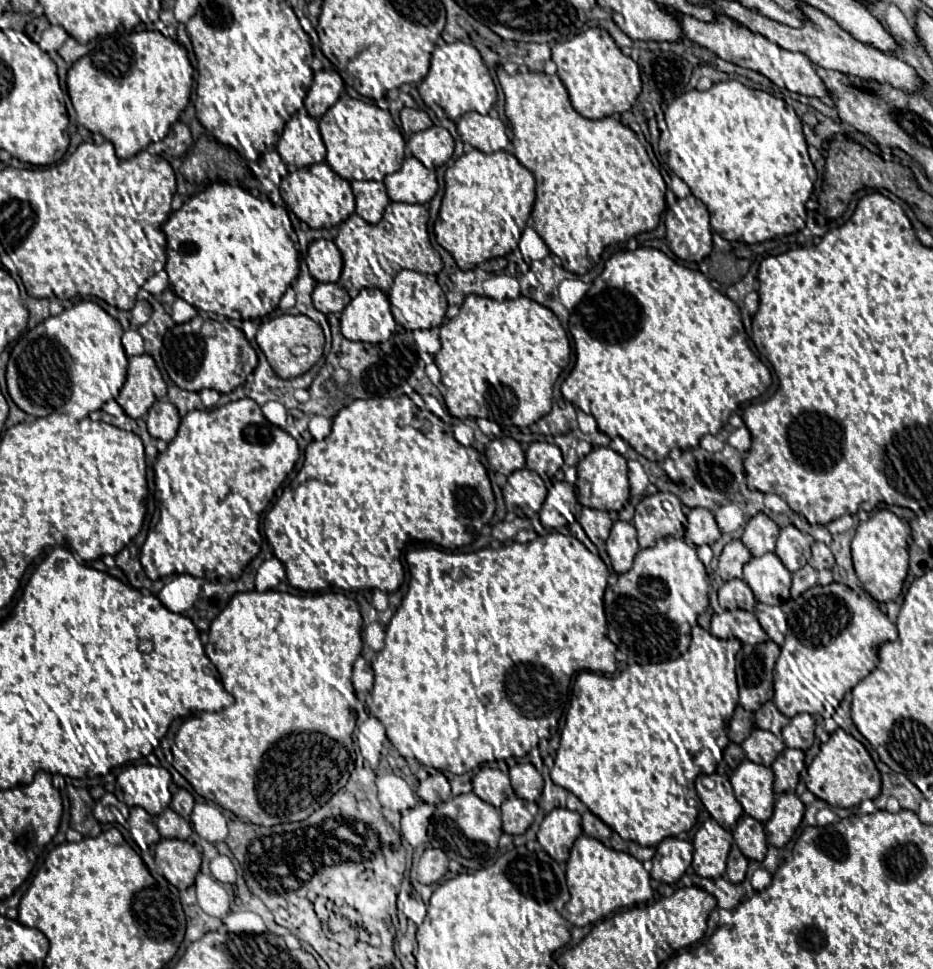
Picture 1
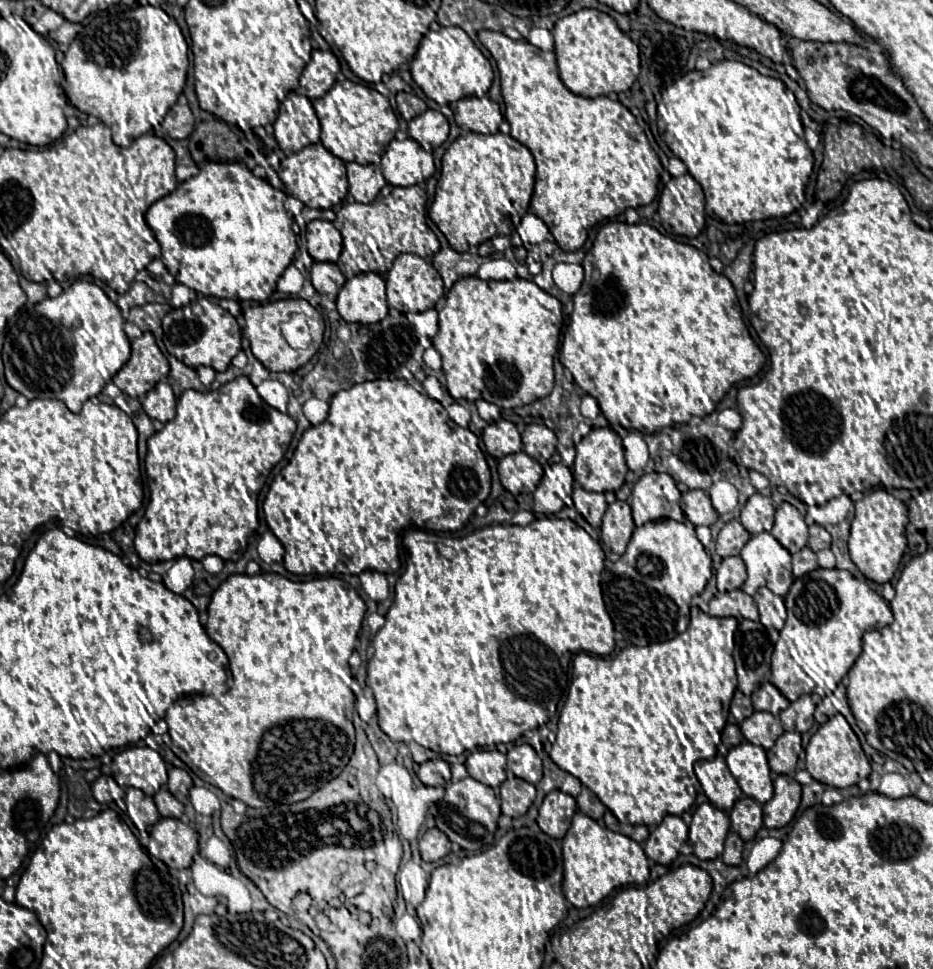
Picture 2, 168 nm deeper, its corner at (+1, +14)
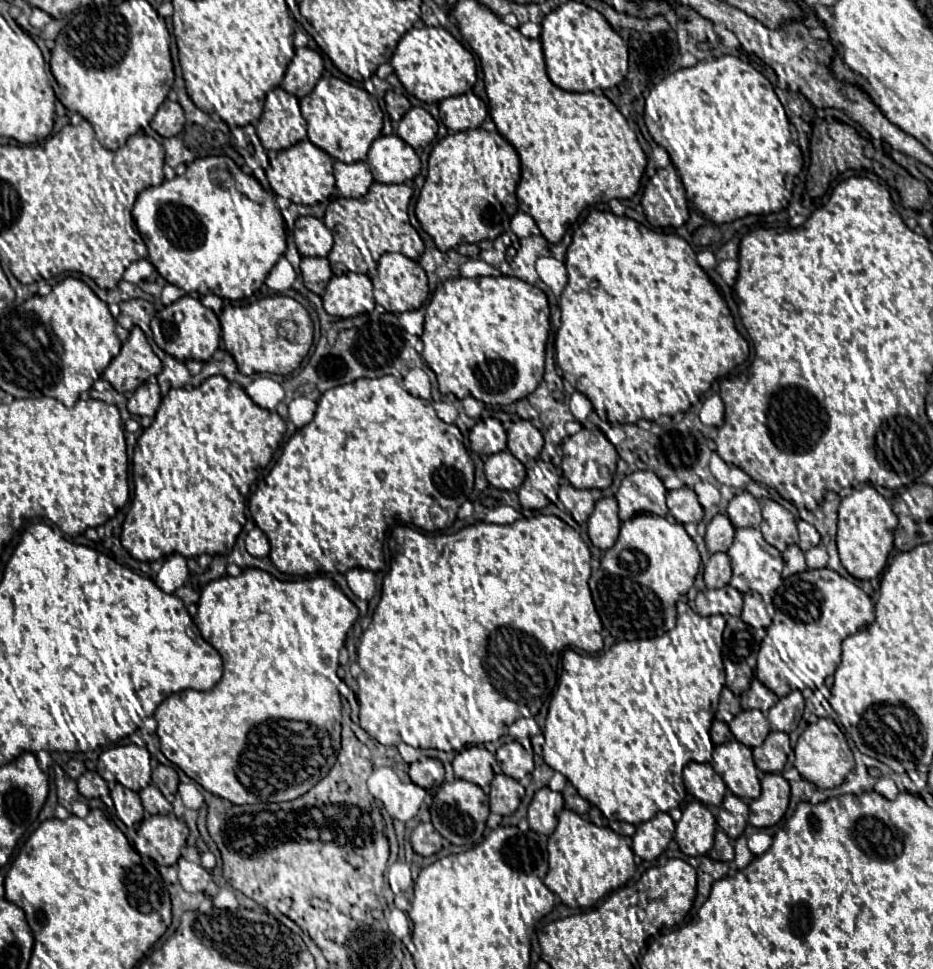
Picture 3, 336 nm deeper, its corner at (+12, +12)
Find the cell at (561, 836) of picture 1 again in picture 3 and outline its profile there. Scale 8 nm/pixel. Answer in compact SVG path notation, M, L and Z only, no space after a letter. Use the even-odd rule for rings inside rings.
M541 788L535 792L535 796L529 804L527 822L529 822L531 830L535 830L537 834L551 836L557 826L561 810L563 810L563 796L549 788Z

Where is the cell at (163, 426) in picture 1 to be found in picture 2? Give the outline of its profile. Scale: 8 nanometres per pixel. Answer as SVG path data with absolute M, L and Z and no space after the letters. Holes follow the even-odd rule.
M158 382L158 384L146 394L142 408L144 408L144 412L146 412L152 420L170 422L170 420L176 416L176 398L174 398L174 392L172 392L170 384Z

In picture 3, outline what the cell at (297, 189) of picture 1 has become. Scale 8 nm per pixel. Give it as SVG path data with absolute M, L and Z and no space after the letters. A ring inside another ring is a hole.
M301 140L295 146L281 150L277 154L279 162L270 162L269 168L265 171L270 188L277 196L283 196L295 204L313 206L319 202L327 202L335 192L335 178L333 178L333 158L311 144L309 140Z

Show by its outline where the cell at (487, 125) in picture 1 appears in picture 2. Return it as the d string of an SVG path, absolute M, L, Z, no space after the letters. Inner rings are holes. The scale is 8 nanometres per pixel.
M470 96L458 102L454 120L462 130L472 130L480 134L496 134L502 122L502 114L500 114L500 106L488 96L484 98Z

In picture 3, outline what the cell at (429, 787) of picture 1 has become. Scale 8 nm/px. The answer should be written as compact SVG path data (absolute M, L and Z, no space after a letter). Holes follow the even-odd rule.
M421 758L421 760L417 760L417 762L411 764L409 776L411 776L411 780L417 786L427 788L427 790L435 790L435 788L439 788L443 784L445 770L443 770L443 764L439 760Z

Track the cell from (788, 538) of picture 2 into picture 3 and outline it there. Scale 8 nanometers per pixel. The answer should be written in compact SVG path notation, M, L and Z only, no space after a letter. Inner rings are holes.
M763 500L763 522L761 522L761 534L763 538L775 546L779 552L783 552L787 546L799 542L795 518L789 510L785 510L781 504L773 500Z

